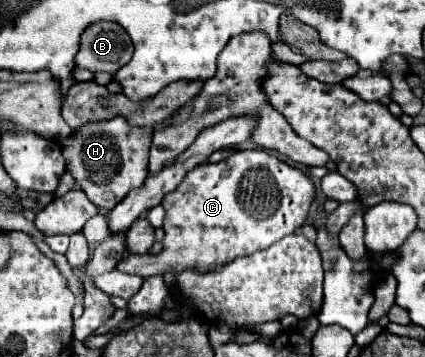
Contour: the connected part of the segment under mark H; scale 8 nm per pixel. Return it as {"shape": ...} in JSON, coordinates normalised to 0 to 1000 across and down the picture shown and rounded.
{"shape":[[[292,328],[198,350],[146,401],[155,468],[174,485],[179,518],[221,574],[264,591],[301,546],[306,529],[339,518],[348,496],[348,417],[358,373],[358,356],[311,356]]]}

